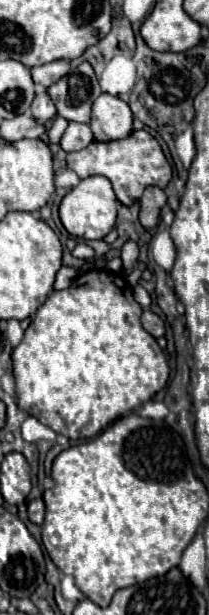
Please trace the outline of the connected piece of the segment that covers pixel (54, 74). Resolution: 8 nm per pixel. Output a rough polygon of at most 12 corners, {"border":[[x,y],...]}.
{"border":[[65,59],[31,69],[33,81],[51,87],[69,73]]}

